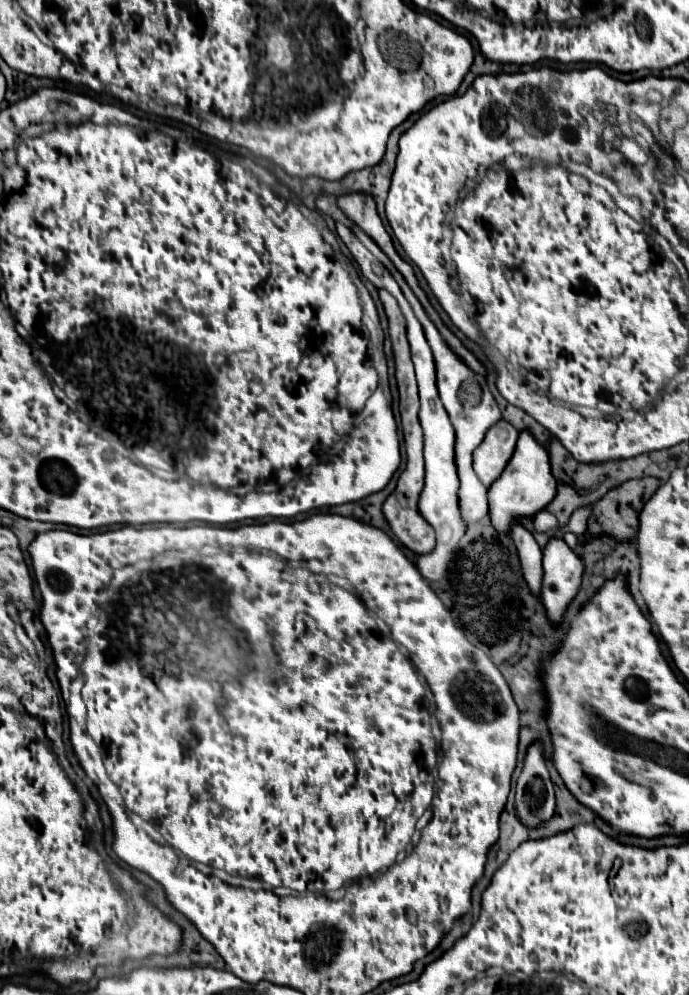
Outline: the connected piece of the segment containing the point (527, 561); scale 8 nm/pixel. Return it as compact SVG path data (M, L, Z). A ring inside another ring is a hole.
M516 524L516 528L512 528L512 538L518 548L524 578L530 590L538 596L540 586L542 586L542 550L536 544L534 536L522 524Z

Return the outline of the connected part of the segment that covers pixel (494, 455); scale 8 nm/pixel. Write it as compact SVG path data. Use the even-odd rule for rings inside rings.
M498 420L484 436L484 442L474 450L474 470L484 486L490 486L506 468L514 446L518 440L518 430L506 422Z

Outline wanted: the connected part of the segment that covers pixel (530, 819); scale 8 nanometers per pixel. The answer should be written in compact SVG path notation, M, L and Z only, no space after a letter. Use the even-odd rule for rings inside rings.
M534 742L526 754L524 768L516 784L516 814L524 826L538 828L554 816L554 810L554 786L544 764L542 748Z

